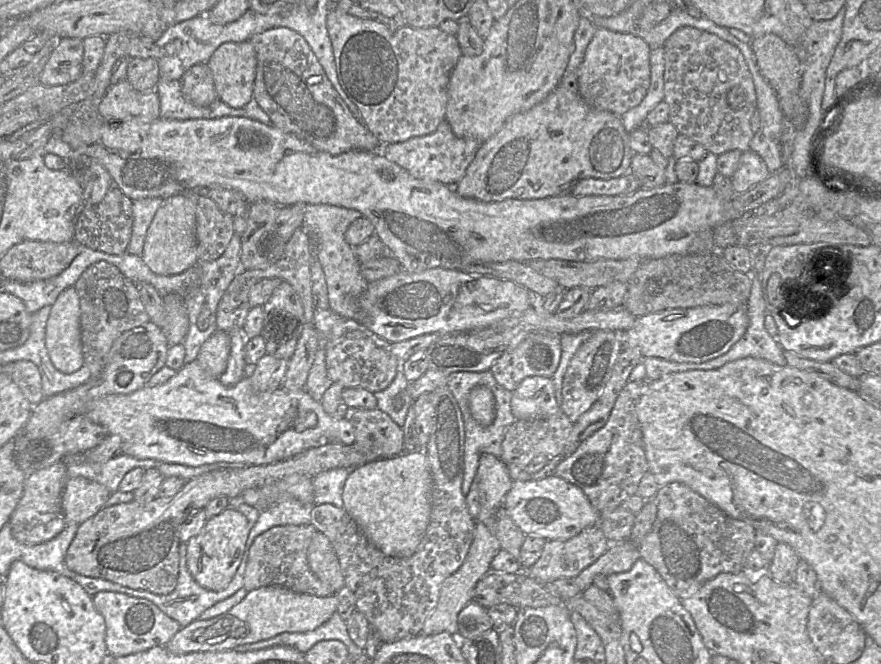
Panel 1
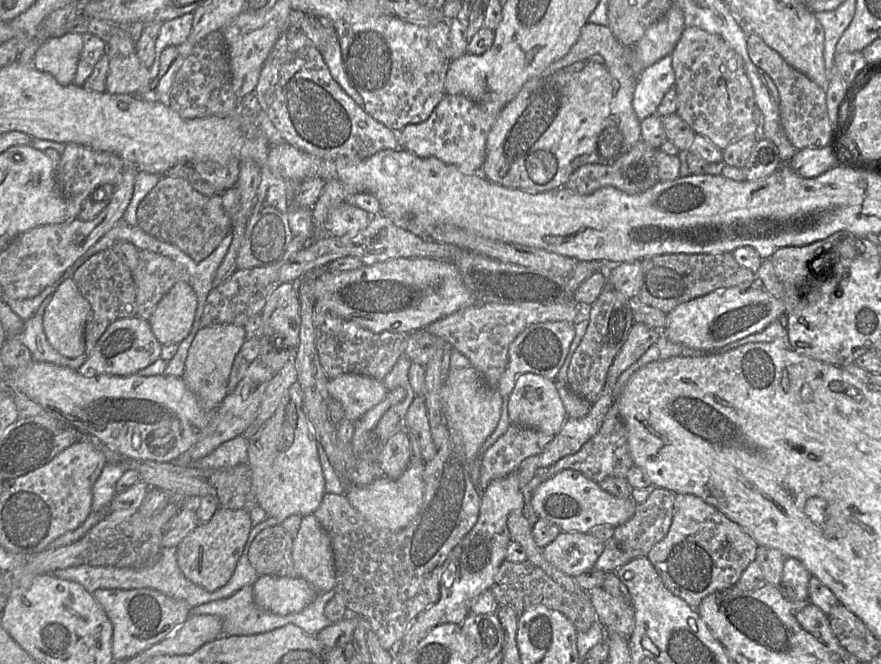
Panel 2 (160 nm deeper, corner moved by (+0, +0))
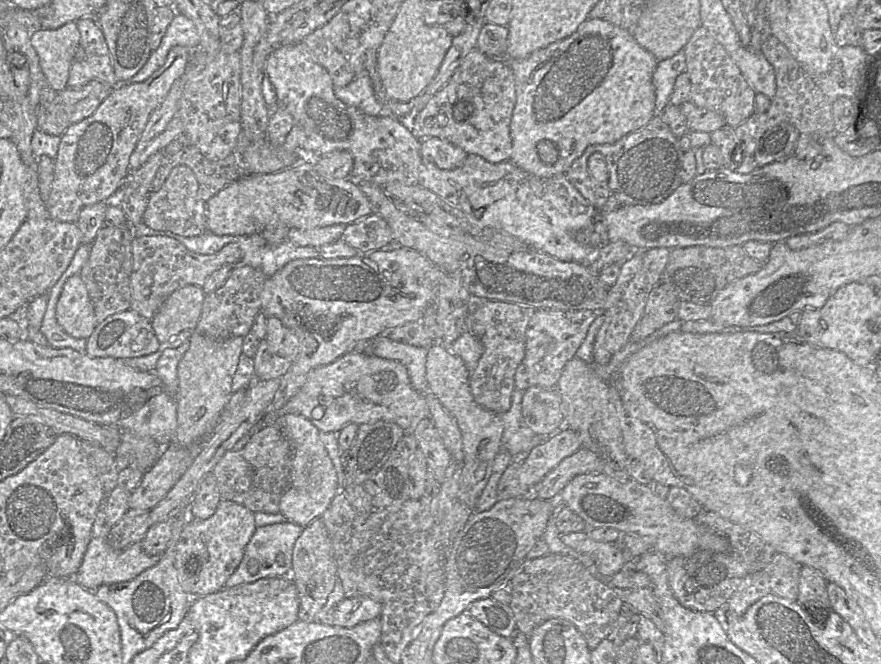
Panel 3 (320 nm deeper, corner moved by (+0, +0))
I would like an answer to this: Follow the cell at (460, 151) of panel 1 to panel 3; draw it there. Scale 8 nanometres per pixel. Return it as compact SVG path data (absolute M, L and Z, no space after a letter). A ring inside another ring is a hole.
M476 48L466 56L449 82L416 114L411 131L419 140L437 137L487 162L506 162L512 153L510 123L515 103L514 76L508 63Z

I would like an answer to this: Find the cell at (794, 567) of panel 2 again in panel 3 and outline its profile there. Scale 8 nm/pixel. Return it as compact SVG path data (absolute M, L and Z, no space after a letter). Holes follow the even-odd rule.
M808 566L801 568L797 601L819 624L824 624L830 610L827 585L828 582L816 569Z

